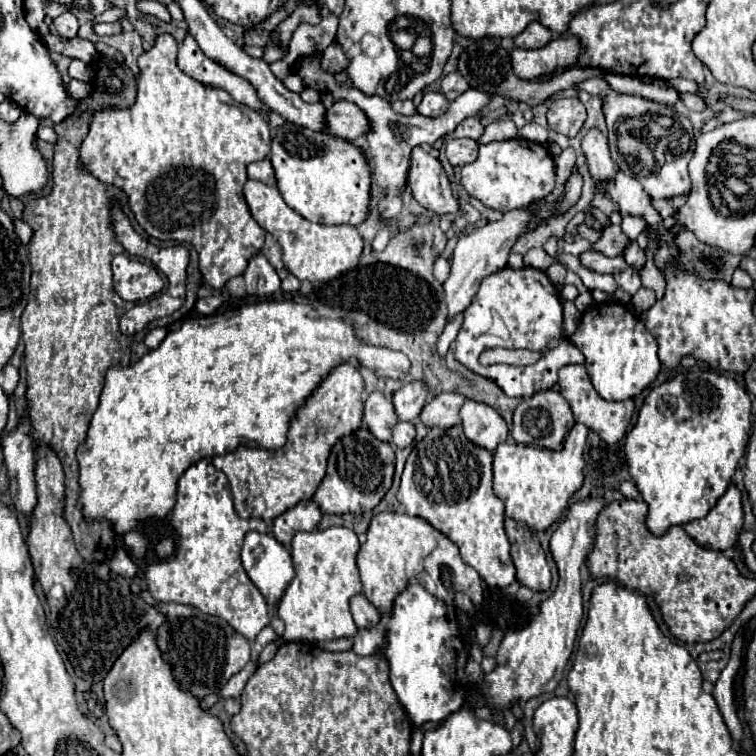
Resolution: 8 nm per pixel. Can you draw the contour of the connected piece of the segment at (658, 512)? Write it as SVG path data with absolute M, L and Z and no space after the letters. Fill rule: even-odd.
M695 365L691 371L685 371L685 373L679 371L667 383L651 389L649 397L645 399L645 403L643 403L643 407L639 411L635 427L631 429L631 433L625 439L625 457L627 457L627 465L629 465L629 475L635 481L643 501L649 505L649 511L647 511L647 517L645 517L645 527L649 529L649 533L653 533L655 537L661 537L673 525L687 525L689 521L703 519L713 509L713 505L719 501L719 497L727 491L727 487L731 483L731 477L733 477L733 473L737 469L737 463L739 463L739 459L745 453L745 447L747 447L747 441L749 441L749 433L751 433L751 399L749 399L745 387L741 383L737 383L735 379L729 379L729 377L723 377L723 375L717 375L717 373L711 373L711 371L703 371L703 369L699 369Z

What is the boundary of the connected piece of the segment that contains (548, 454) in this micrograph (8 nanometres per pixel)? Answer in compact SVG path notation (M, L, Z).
M575 423L569 431L567 441L561 451L519 445L519 443L501 443L493 453L493 475L495 475L495 495L505 503L505 515L527 523L535 533L551 527L567 509L569 499L583 485L583 467L585 461L583 452L587 427Z

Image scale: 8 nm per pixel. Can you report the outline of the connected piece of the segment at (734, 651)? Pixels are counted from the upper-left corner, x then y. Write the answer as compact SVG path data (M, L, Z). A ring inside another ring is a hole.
M739 629L739 633L735 635L733 639L733 647L731 647L731 659L727 663L727 667L721 671L717 683L715 683L715 691L713 691L713 697L721 709L721 715L733 735L735 741L741 741L743 737L743 729L741 729L741 723L737 719L737 713L735 713L735 705L733 705L733 679L739 671L739 665L741 665L741 657L743 657L743 635L745 635L745 629Z

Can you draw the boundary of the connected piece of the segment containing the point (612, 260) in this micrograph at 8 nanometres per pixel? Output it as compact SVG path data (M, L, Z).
M587 251L581 255L581 261L585 267L597 271L597 273L621 273L627 269L627 263L621 255L617 257L607 257L603 253L597 253L597 251Z

